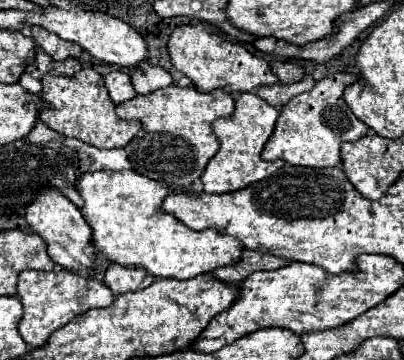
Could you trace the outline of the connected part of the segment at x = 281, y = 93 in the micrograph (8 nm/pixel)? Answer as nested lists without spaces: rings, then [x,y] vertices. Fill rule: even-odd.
[[[305,74],[305,78],[301,82],[295,82],[291,86],[287,84],[271,84],[271,86],[259,86],[257,88],[257,96],[261,96],[263,100],[267,100],[269,104],[273,104],[277,110],[281,110],[293,96],[311,90],[315,86],[315,80]]]

